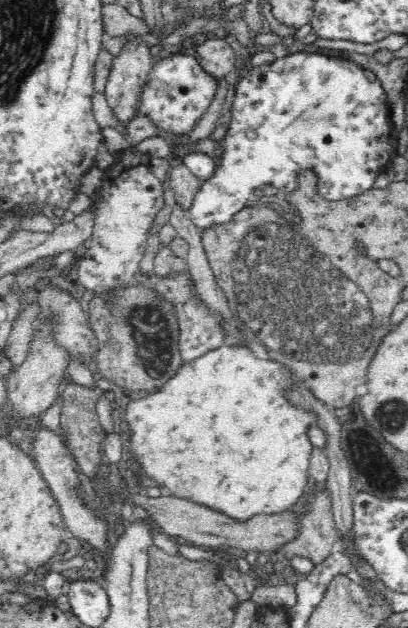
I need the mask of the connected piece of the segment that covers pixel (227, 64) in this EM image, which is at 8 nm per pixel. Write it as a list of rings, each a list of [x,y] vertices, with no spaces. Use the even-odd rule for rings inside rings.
[[[209,39],[191,51],[203,71],[219,80],[231,71],[237,61],[233,48],[223,39]]]

